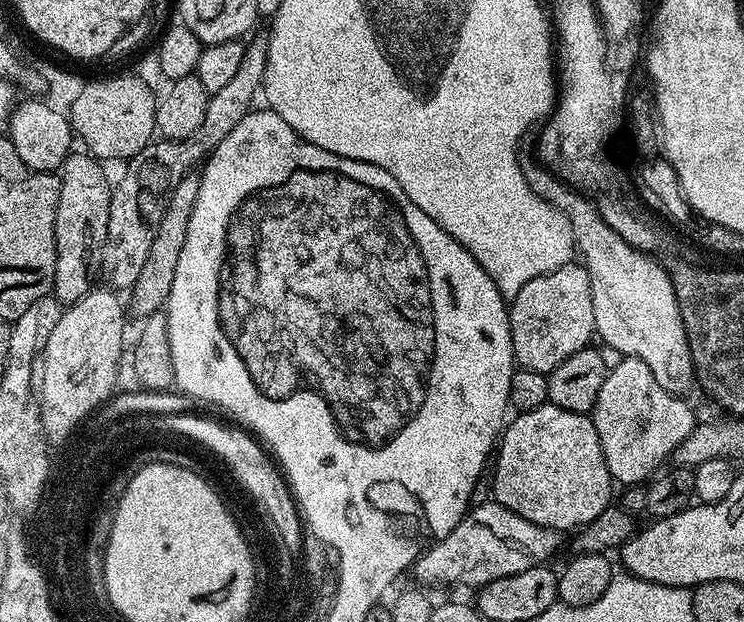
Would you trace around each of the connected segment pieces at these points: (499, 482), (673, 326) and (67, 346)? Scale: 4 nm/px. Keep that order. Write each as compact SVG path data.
M549 402L538 410L521 412L515 418L513 424L511 421L503 429L494 456L495 503L543 528L579 530L594 522L613 503L614 481L604 461L591 415L562 410Z
M528 164L529 186L546 202L550 202L553 208L564 212L570 222L570 236L574 241L574 248L584 252L582 263L590 274L590 294L594 298L594 322L596 323L595 335L600 336L624 358L641 360L650 366L650 374L654 374L654 382L662 386L662 390L677 394L688 394L694 388L694 373L692 370L692 355L686 338L686 330L682 322L682 314L678 310L678 302L674 294L674 286L670 282L668 272L663 266L645 252L625 242L606 224L600 216L600 209L591 200L588 201L583 191L569 186L560 176L553 174L540 164L532 167Z
M104 286L93 287L82 299L67 305L58 318L58 326L50 330L50 338L44 343L38 360L38 403L40 421L49 441L67 441L69 428L81 418L93 415L110 396L117 391L119 358L123 356L123 330L126 325L124 308L115 291Z

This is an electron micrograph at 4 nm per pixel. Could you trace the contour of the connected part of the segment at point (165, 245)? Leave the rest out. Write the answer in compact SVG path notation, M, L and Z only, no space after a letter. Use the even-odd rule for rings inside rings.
M189 174L174 186L170 194L170 202L166 206L166 214L162 214L162 222L156 231L154 242L150 246L150 255L142 265L142 274L138 274L138 282L130 289L132 308L140 318L161 311L167 305L168 295L174 286L174 269L178 267L178 254L182 254L182 245L186 243L186 226L190 222L190 214L194 214L194 198L198 198L199 175Z

